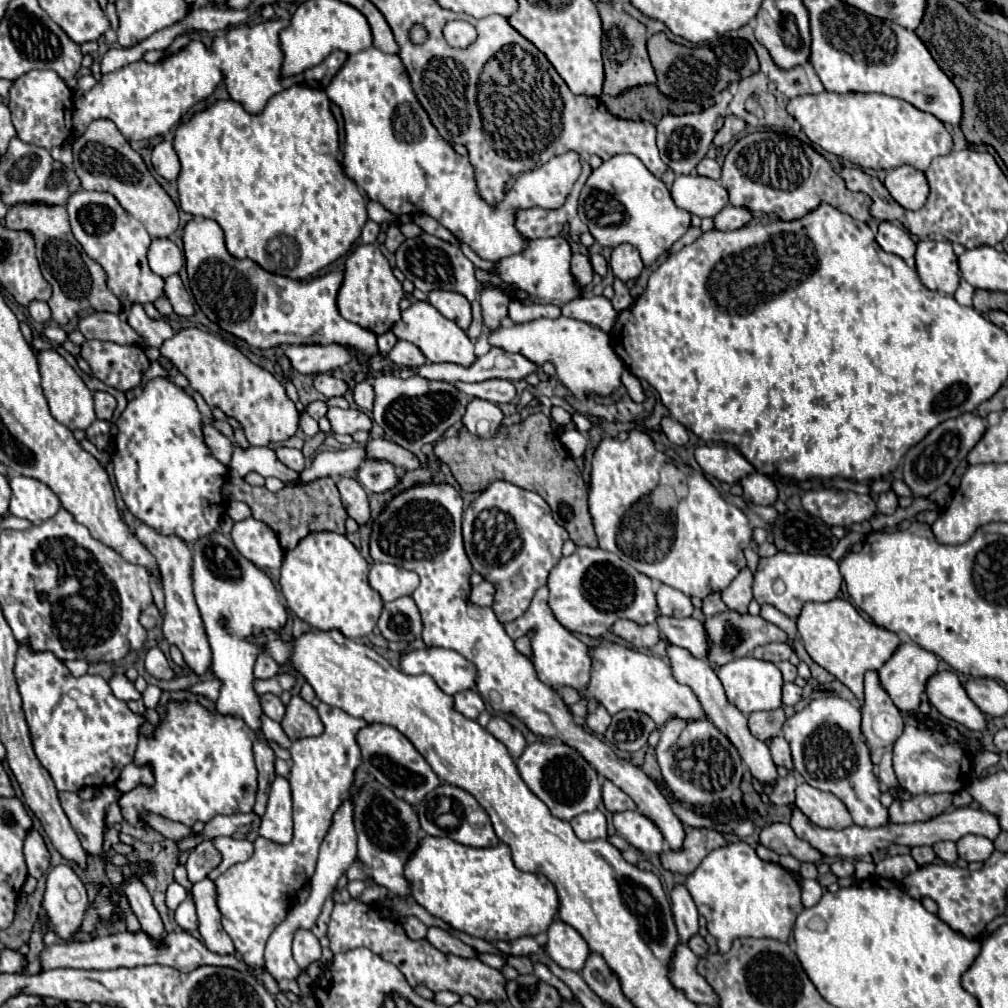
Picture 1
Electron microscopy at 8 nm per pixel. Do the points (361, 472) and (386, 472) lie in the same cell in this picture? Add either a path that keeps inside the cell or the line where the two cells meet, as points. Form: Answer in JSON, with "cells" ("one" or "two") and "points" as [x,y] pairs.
{"cells":"one","points":[[373,467]]}

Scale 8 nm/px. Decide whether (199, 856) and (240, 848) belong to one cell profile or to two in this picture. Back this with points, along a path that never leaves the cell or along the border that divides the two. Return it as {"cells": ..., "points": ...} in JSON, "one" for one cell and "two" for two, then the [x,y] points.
{"cells":"two","points":[[207,878],[208,874],[212,870],[214,870],[222,861],[221,853],[218,851],[218,849],[216,849],[216,846],[211,842],[211,840]]}

